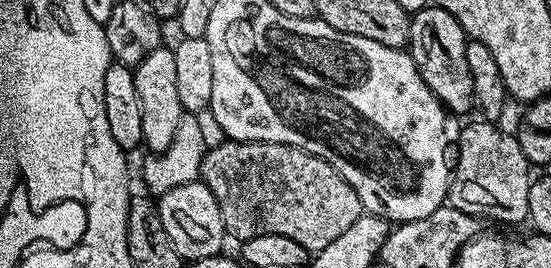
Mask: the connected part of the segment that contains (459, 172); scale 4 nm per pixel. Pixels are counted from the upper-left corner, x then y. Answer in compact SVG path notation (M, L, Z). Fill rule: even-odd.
M483 122L487 124L471 124L462 129L459 134L457 155L453 160L453 175L451 177L451 191L449 204L452 208L460 208L463 212L486 218L492 216L503 224L519 224L528 219L529 190L533 179L532 165L528 164L525 154L521 154L521 146L515 141L510 131L502 132L498 123Z

